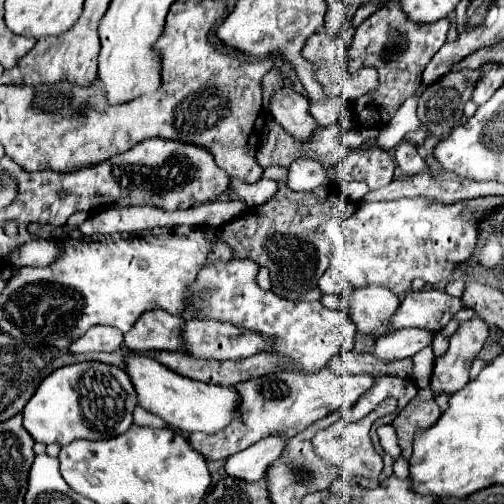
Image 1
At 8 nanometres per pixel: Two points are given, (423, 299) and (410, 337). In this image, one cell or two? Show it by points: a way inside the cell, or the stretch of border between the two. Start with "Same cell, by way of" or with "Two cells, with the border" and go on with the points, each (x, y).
Two cells, with the border (390, 331), (399, 331), (405, 328), (415, 327), (425, 329), (426, 331), (435, 334)

